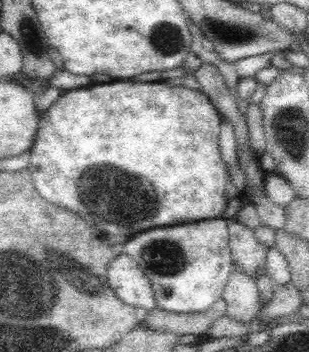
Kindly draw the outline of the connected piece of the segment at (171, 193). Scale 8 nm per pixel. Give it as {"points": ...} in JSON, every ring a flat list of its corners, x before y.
{"points":[[158,80,154,82,111,81,102,85,90,85,71,91,64,91,60,99,39,119,34,146,29,150,30,159,27,165,34,187,40,197,50,203,56,203,66,210,73,211,86,223,100,231,114,235,134,235,155,227,173,226,176,223,197,222,222,216,228,204,225,185,227,169,220,154,220,126,223,118,204,92,193,91,188,87,170,87,168,83]]}

